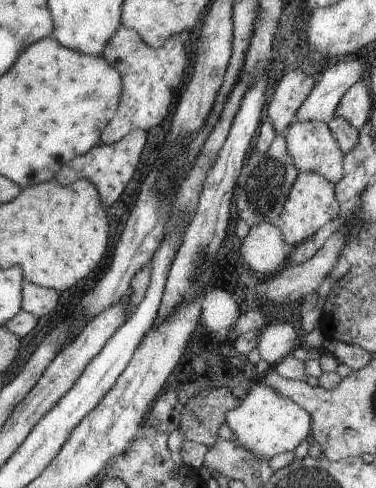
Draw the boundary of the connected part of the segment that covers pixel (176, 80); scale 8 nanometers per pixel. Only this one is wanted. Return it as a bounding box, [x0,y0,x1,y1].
[100,25,186,144]

